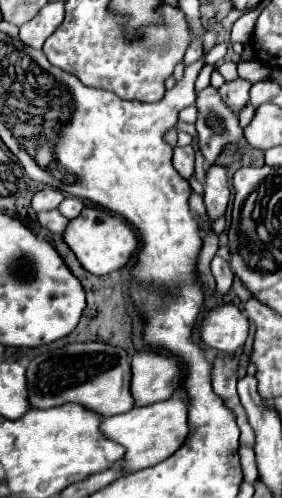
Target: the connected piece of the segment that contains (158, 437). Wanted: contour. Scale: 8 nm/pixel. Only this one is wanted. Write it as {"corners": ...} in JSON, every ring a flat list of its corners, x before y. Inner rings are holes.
{"corners":[[168,398,156,404,150,404,150,406,134,406,126,414,104,418,100,428,106,434,106,438,126,448,120,468,124,468,126,472,136,472,136,470,142,470,142,468,148,468,148,466,154,466,166,460,180,448,180,444,186,440,190,432,188,404,180,398]]}

